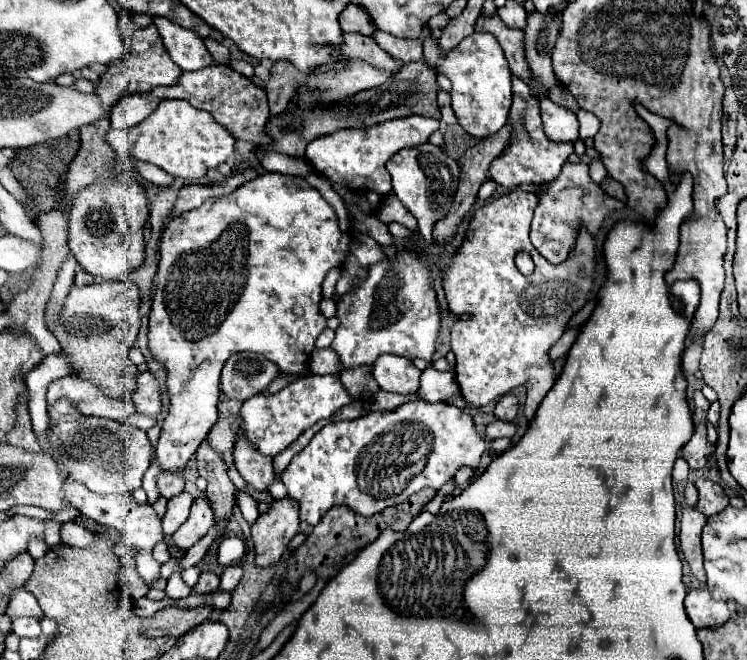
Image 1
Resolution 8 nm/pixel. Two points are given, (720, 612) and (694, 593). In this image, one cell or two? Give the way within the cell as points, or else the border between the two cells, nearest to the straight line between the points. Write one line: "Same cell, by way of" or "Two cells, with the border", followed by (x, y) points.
Same cell, by way of (705, 605)

